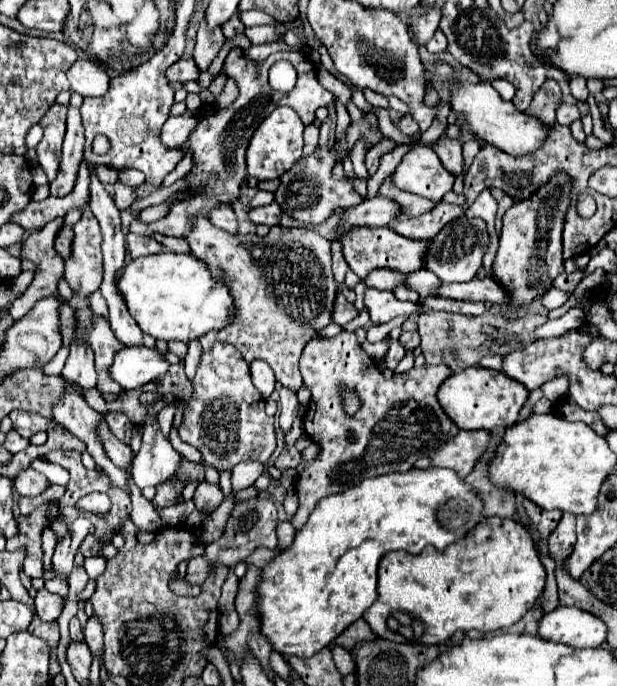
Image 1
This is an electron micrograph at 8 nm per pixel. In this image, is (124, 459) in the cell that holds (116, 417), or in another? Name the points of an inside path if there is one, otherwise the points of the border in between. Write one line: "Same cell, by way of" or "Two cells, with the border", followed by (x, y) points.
Two cells, with the border (104, 418), (113, 435), (123, 443), (130, 444)

